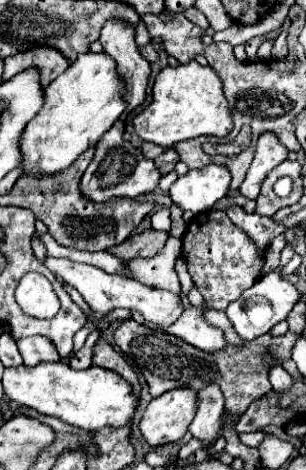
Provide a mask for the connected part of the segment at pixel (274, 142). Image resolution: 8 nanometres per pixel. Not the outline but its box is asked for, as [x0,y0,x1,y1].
[239,134,287,200]

